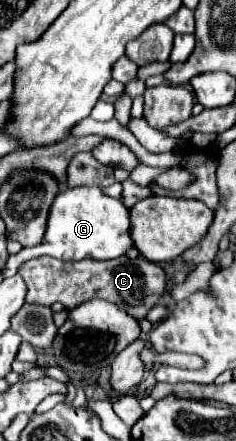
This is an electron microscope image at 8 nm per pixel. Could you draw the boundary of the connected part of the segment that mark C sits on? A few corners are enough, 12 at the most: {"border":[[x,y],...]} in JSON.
{"border":[[50,257],[18,273],[26,303],[74,309],[106,299],[136,319],[168,293],[160,265],[138,257]]}

